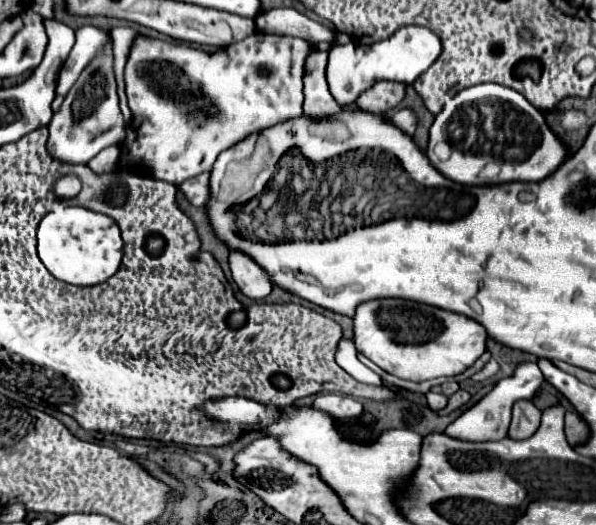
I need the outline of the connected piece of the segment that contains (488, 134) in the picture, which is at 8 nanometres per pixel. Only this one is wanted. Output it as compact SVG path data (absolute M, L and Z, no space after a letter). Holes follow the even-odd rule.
M497 83L475 85L449 99L431 125L431 139L427 149L431 165L441 171L443 177L461 185L491 183L491 179L477 177L481 167L489 161L501 165L501 171L493 183L541 181L545 175L551 175L559 163L567 159L567 155L569 153L565 145L557 135L553 135L543 113L537 111L521 93ZM437 143L447 143L451 147L451 157L447 161L439 161L433 153Z

